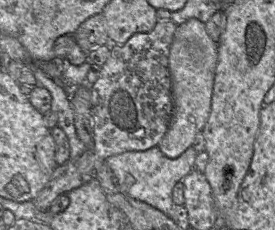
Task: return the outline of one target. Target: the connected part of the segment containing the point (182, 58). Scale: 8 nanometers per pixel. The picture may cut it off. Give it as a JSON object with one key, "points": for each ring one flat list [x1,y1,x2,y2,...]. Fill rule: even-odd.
{"points":[[191,18,177,25,169,54,173,114,169,128,157,146,166,157,175,159,184,153,208,121,217,62,218,46,207,34,205,23]]}

